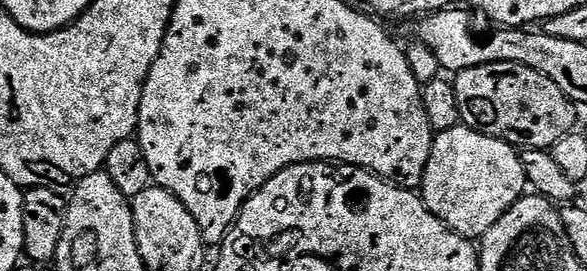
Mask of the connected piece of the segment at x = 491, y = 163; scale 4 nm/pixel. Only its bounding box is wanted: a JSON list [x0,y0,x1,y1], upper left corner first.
[422,124,526,240]

